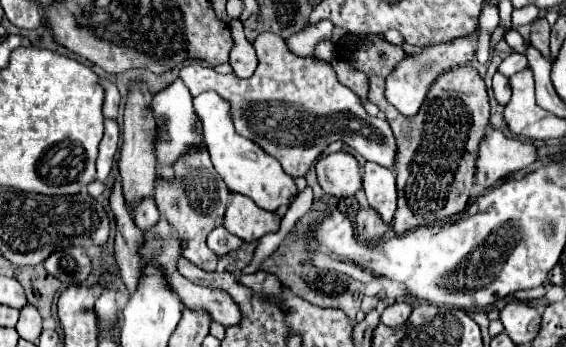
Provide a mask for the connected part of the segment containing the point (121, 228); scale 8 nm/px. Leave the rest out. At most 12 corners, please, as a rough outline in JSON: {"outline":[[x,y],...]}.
{"outline":[[118,177],[110,207],[116,215],[116,265],[128,291],[140,279],[144,233],[132,223]]}

